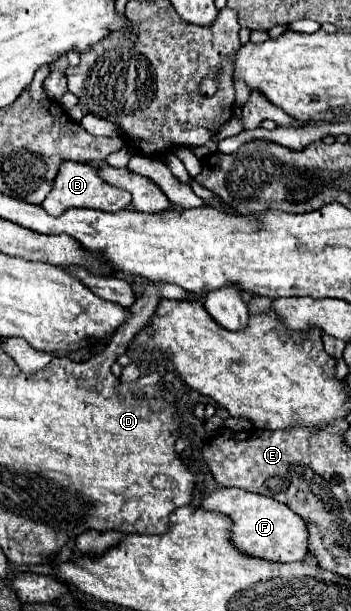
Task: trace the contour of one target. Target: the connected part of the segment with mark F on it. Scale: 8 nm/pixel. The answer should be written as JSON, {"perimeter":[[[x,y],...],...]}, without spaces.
{"perimeter":[[[224,487],[224,489],[210,493],[202,501],[202,507],[208,511],[224,513],[234,521],[232,541],[244,553],[250,553],[250,555],[262,557],[262,559],[270,559],[270,561],[282,561],[282,563],[304,561],[304,557],[308,555],[306,521],[300,515],[296,515],[294,511],[290,511],[284,503],[278,503],[264,495],[248,493],[242,489]]]}

